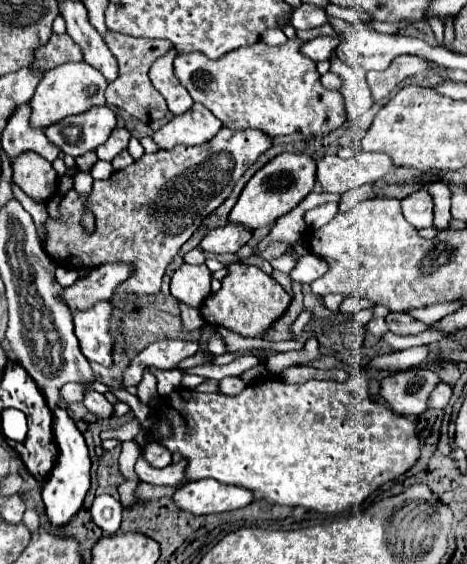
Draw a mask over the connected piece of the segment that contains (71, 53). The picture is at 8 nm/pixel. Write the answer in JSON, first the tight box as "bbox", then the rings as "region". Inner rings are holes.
{"bbox":[33,33,83,71],"region":[[[53,33],[49,43],[37,49],[37,57],[35,57],[33,65],[39,65],[39,69],[47,71],[61,63],[81,61],[81,59],[83,59],[83,55],[81,55],[79,45],[75,45],[67,33],[63,33],[63,35]]]}

